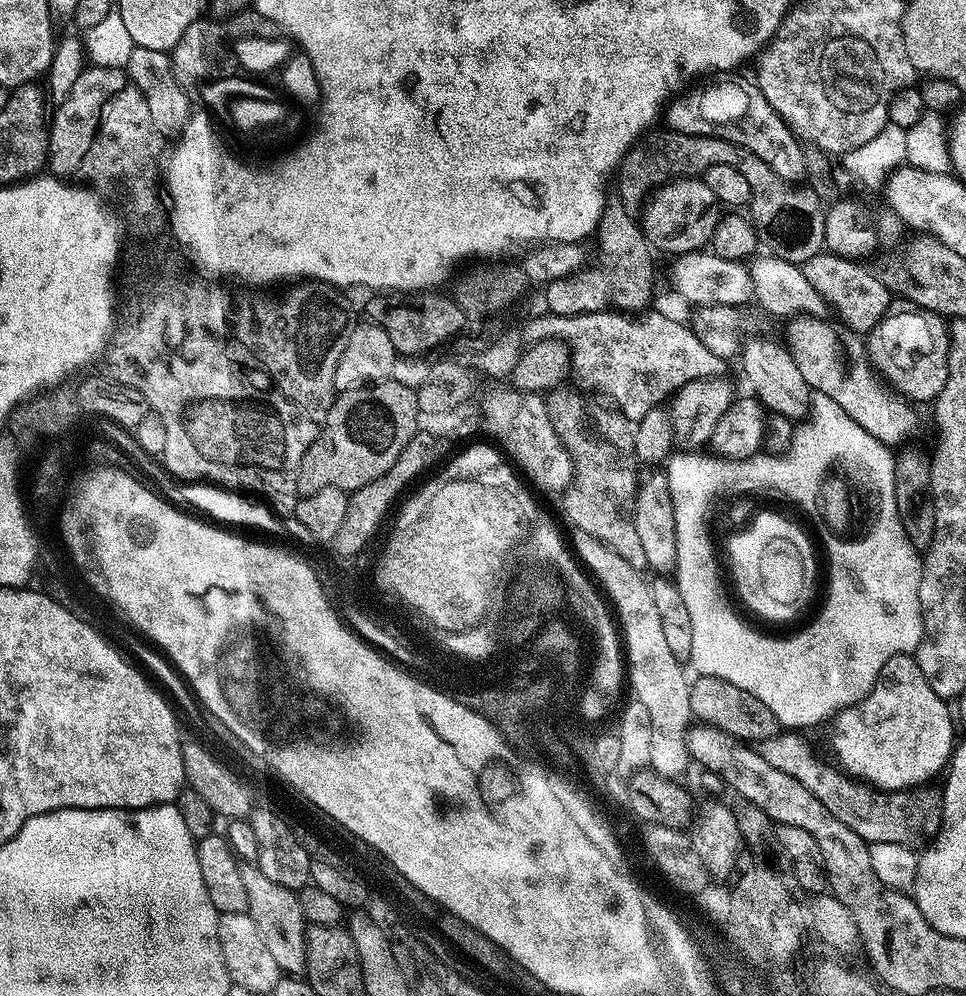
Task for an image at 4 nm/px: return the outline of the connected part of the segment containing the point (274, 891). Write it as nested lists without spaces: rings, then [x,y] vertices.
[[[256,866],[241,867],[242,883],[246,886],[248,916],[254,918],[254,926],[262,933],[262,939],[278,962],[281,973],[288,978],[300,978],[306,973],[306,921],[299,895],[266,878]]]

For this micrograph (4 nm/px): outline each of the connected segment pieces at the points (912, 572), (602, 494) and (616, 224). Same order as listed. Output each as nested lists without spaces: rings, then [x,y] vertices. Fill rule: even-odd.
[[[825,398],[824,404],[820,404],[820,440],[812,440],[812,448],[816,448],[816,452],[812,452],[812,460],[804,460],[804,456],[796,452],[796,456],[787,453],[780,456],[780,464],[772,464],[772,468],[776,468],[776,484],[780,484],[784,492],[792,492],[792,496],[800,496],[800,500],[808,500],[808,508],[816,504],[812,496],[820,496],[820,508],[824,508],[828,528],[832,528],[832,536],[828,536],[828,544],[832,544],[832,556],[828,560],[832,600],[826,600],[828,612],[824,612],[824,620],[820,620],[812,632],[804,632],[804,636],[800,636],[800,640],[792,640],[792,644],[764,644],[760,636],[752,636],[748,628],[740,628],[740,624],[732,620],[732,612],[724,608],[724,600],[720,600],[720,592],[716,592],[716,568],[712,568],[712,552],[708,552],[708,540],[704,540],[704,528],[700,528],[700,508],[696,508],[696,504],[688,504],[688,500],[680,500],[676,484],[668,484],[668,489],[673,492],[676,523],[674,579],[684,596],[686,610],[690,610],[690,664],[697,668],[695,671],[699,675],[734,682],[734,686],[766,702],[777,722],[788,730],[812,728],[824,719],[825,723],[840,709],[859,704],[870,694],[882,666],[895,656],[915,653],[924,636],[924,612],[920,609],[918,598],[922,558],[906,538],[898,518],[898,502],[894,502],[896,462],[893,449],[888,446],[876,448],[880,468],[872,468],[872,460],[868,460],[868,472],[864,472],[864,476],[860,476],[860,472],[836,472],[836,468],[840,468],[840,464],[836,464],[840,456],[848,456],[848,460],[856,460],[856,464],[860,464],[860,460],[864,460],[864,444],[872,444],[872,436],[866,434],[858,422],[850,419],[838,402]],[[832,428],[848,428],[848,436],[832,436]],[[868,496],[876,496],[876,500],[872,500],[872,512],[860,512],[860,508],[868,508]]]
[[[570,396],[551,397],[548,412],[552,416],[559,438],[572,458],[574,483],[564,500],[564,512],[577,532],[590,534],[630,566],[644,570],[649,567],[638,530],[634,530],[632,504],[636,501],[638,475],[635,454],[633,421],[619,414],[612,414],[608,428],[600,428],[596,420],[588,420],[584,404]]]
[[[612,198],[604,205],[604,213],[600,226],[594,233],[595,240],[600,242],[599,267],[608,276],[611,303],[620,310],[644,310],[648,304],[648,274],[652,268],[653,249],[644,237],[643,227],[638,223],[631,211],[624,207],[618,198]],[[640,308],[640,309],[636,309]]]

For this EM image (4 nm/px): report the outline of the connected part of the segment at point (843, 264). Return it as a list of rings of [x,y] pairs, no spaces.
[[[821,250],[814,258],[810,258],[802,265],[806,274],[806,282],[822,294],[822,298],[829,307],[838,312],[847,327],[857,334],[867,334],[872,331],[872,327],[890,311],[888,303],[894,300],[893,293],[880,280],[871,267],[863,268],[863,263],[847,256],[835,256],[832,252]]]

